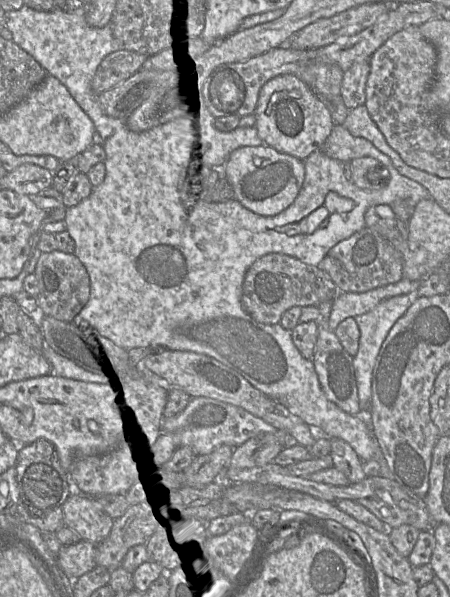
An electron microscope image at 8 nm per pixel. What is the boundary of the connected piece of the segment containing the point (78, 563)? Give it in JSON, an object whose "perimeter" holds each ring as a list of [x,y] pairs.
{"perimeter":[[[80,540],[73,545],[62,545],[56,555],[62,571],[70,578],[77,579],[95,568],[96,545]]]}

